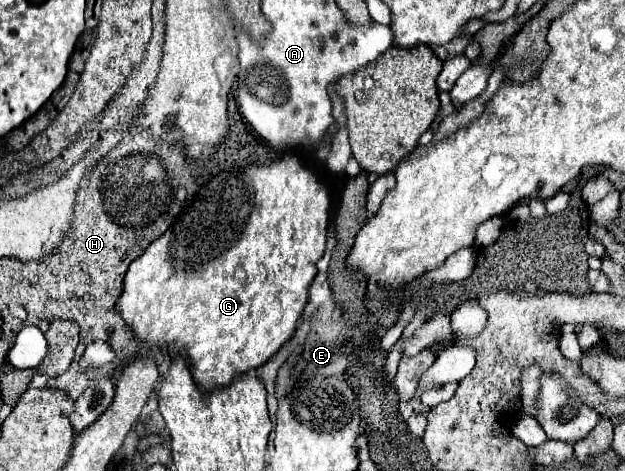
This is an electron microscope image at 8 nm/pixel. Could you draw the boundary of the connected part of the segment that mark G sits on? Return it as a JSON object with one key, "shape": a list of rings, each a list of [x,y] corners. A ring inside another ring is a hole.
{"shape":[[[288,153],[282,159],[272,161],[272,163],[250,165],[244,171],[240,171],[238,175],[234,173],[234,177],[230,177],[230,173],[216,175],[198,191],[198,195],[192,201],[188,201],[184,205],[178,219],[174,221],[174,225],[162,237],[158,237],[154,243],[150,243],[150,247],[138,259],[134,259],[132,265],[128,267],[126,279],[124,279],[124,291],[118,299],[118,311],[120,311],[122,319],[126,321],[126,325],[134,331],[134,335],[140,341],[154,343],[158,347],[164,345],[164,341],[166,341],[170,351],[178,351],[188,361],[190,371],[194,375],[194,381],[208,391],[214,387],[220,387],[220,385],[228,385],[230,379],[234,379],[240,373],[248,373],[250,369],[258,369],[296,331],[296,325],[298,325],[302,311],[304,311],[304,305],[308,301],[310,283],[314,281],[314,277],[318,273],[316,263],[318,263],[318,259],[322,259],[324,249],[326,249],[328,209],[330,209],[328,189],[318,181],[316,173],[312,173],[294,153]]]}

